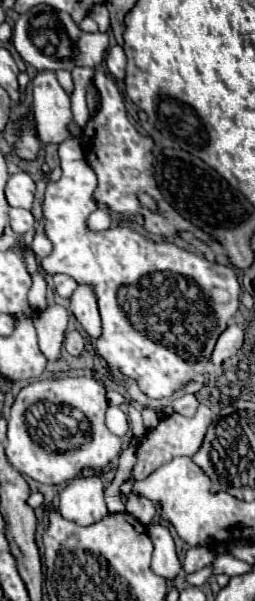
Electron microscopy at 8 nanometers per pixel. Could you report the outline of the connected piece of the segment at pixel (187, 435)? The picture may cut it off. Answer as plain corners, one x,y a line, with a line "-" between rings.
198,405
196,409
196,415
194,417
182,417
178,413
162,419
158,423
158,427
150,429
144,437
144,441
138,445
136,449
136,465
132,469
132,475
136,481
140,479
146,479
152,471
156,471
156,467
162,467
164,463
172,461
174,457
180,457
180,455
196,455
196,451
200,449
200,443
204,441
204,435
206,435
206,429
208,425
212,423
214,419
214,413
206,407
206,405

